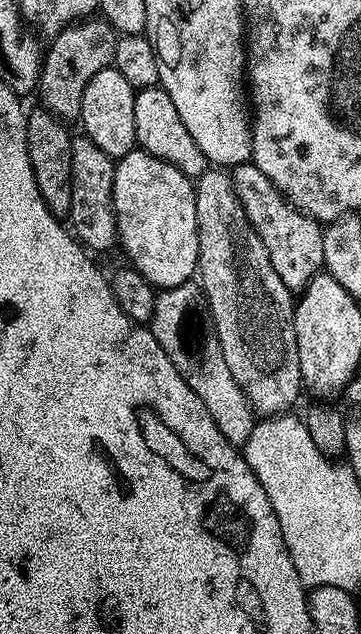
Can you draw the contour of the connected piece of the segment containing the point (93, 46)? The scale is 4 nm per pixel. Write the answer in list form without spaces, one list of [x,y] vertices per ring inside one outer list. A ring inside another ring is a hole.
[[[89,18],[67,28],[51,37],[49,46],[42,56],[40,65],[40,83],[38,85],[39,103],[59,120],[65,122],[79,121],[82,110],[82,94],[90,86],[90,78],[98,70],[109,67],[114,58],[114,46],[118,33],[103,18]],[[73,120],[73,121],[72,121]]]

